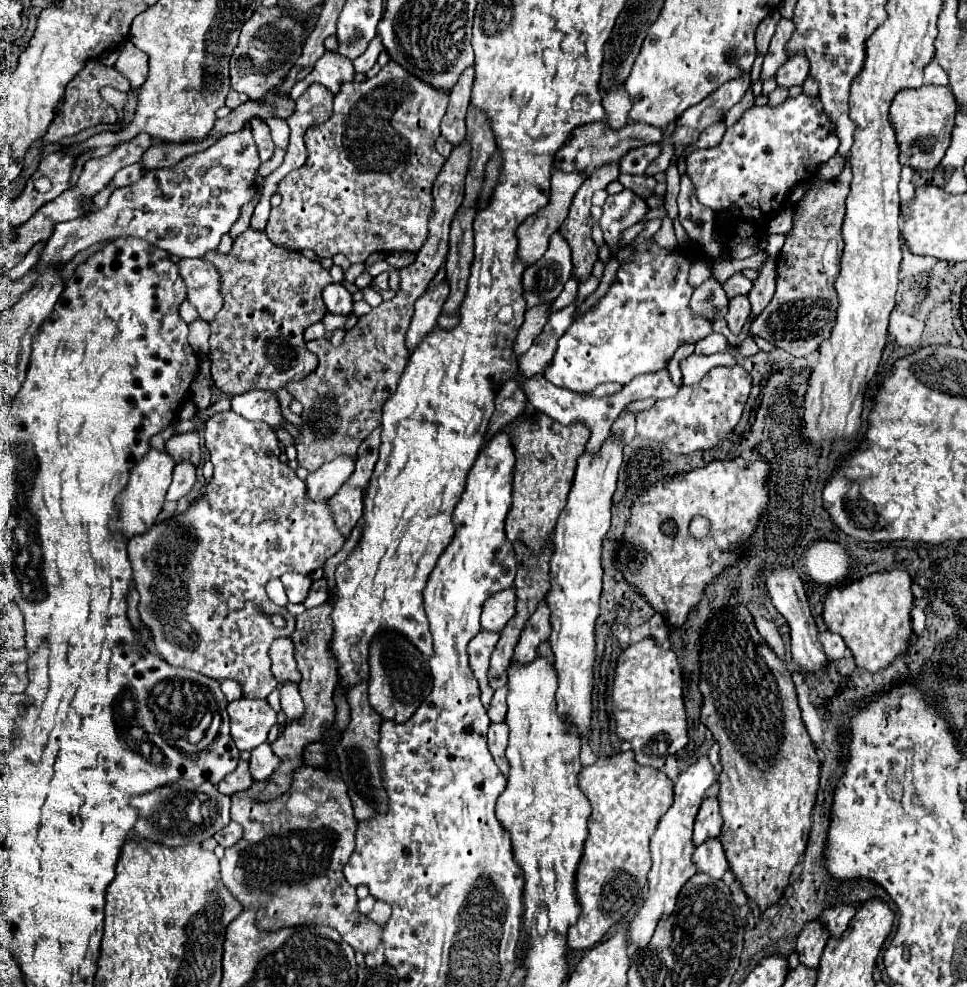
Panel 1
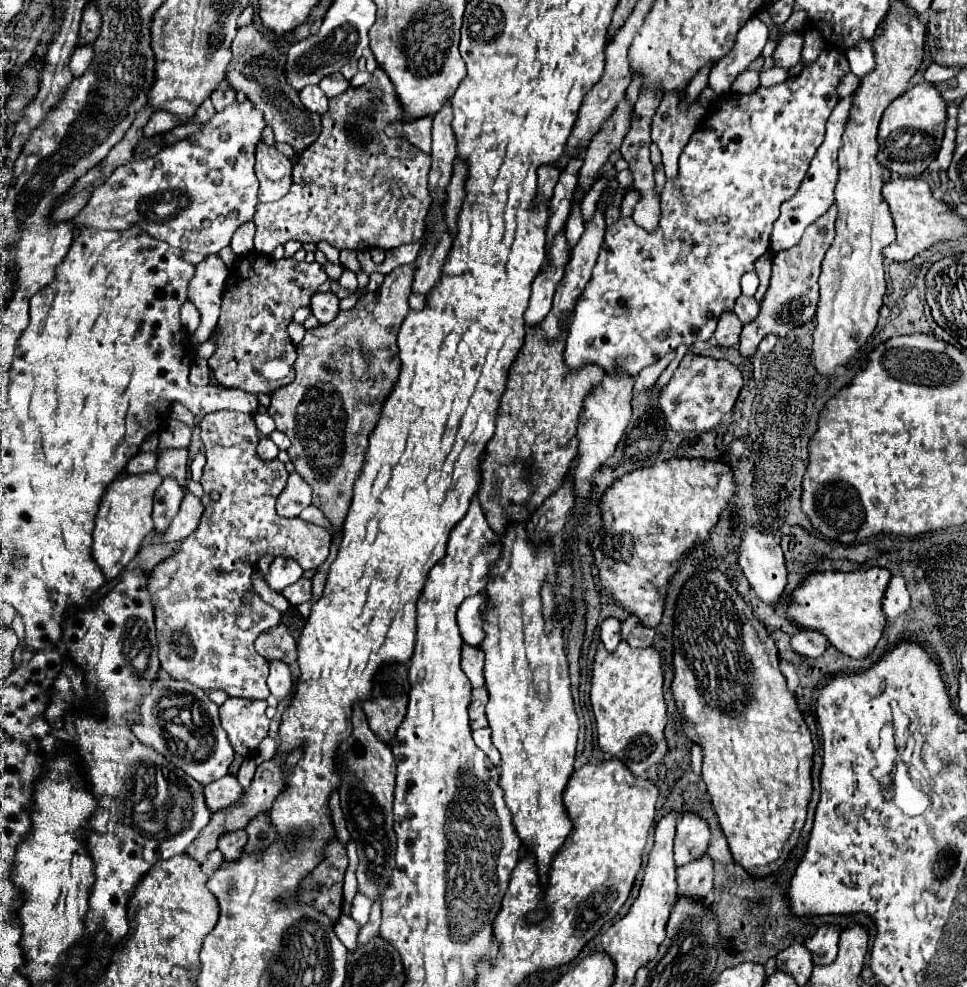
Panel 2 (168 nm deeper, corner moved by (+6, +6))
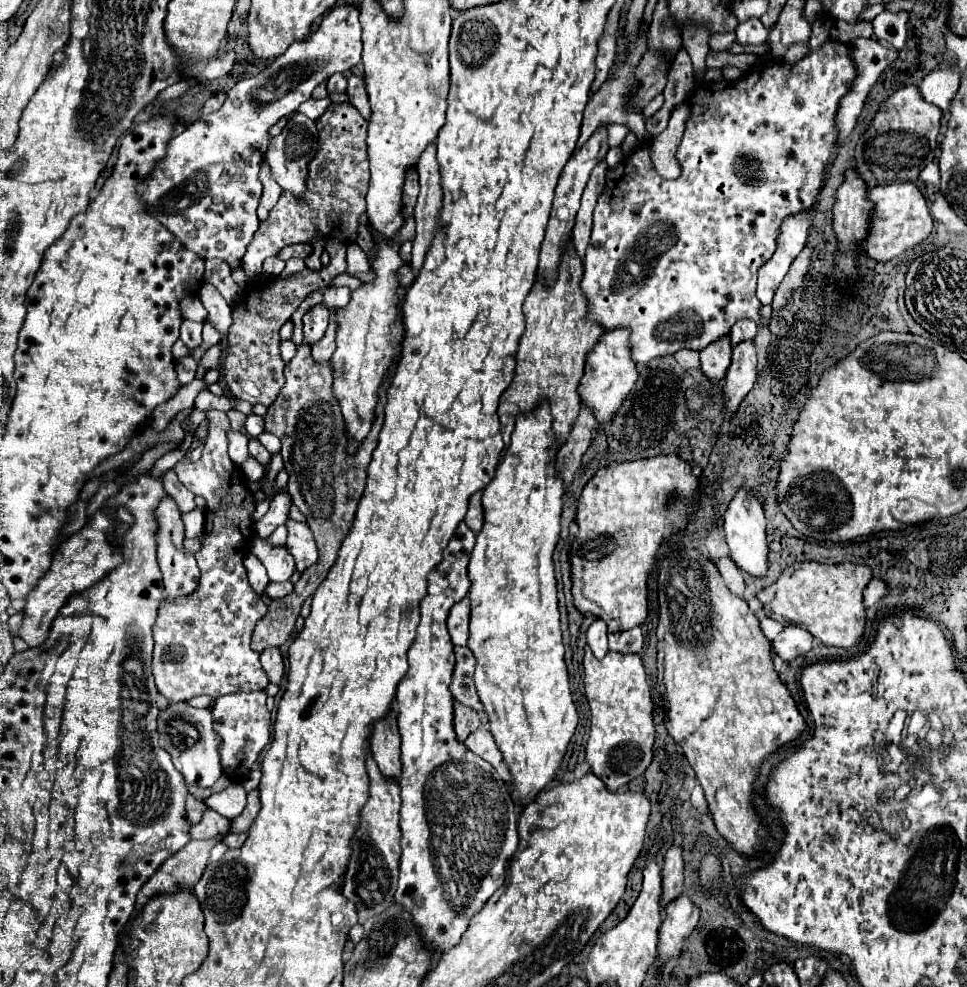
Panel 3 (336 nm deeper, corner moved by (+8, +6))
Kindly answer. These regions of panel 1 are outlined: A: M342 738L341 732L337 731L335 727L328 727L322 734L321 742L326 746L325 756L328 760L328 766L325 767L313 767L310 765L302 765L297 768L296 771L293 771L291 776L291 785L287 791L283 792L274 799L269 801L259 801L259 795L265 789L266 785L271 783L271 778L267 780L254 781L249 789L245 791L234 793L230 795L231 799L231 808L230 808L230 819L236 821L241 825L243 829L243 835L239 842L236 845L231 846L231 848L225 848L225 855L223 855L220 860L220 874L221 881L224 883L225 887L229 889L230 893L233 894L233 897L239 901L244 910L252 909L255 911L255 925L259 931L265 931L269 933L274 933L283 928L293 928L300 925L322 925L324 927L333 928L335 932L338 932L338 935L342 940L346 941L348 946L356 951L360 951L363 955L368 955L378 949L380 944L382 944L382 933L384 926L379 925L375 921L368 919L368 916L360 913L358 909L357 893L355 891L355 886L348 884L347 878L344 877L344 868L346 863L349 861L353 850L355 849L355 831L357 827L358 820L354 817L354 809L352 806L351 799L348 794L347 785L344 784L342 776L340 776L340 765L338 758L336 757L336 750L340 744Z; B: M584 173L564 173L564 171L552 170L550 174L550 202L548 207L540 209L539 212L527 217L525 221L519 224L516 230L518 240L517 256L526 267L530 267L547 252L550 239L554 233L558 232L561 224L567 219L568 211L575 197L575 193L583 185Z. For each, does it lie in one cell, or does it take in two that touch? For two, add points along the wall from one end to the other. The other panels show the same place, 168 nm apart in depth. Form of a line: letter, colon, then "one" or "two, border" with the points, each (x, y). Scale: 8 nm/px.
A: one
B: one

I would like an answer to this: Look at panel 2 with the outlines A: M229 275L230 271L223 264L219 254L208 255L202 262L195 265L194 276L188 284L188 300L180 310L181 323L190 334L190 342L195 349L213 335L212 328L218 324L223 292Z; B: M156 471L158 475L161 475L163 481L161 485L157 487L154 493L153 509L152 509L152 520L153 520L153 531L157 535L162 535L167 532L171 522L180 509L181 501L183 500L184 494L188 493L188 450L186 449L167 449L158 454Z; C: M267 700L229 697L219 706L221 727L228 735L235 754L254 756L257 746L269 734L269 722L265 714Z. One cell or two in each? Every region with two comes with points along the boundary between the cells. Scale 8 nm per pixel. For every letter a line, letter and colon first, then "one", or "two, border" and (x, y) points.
A: two, border (187, 300), (199, 313), (198, 326), (190, 334)
B: two, border (163, 478), (170, 476), (182, 488), (184, 493)
C: one

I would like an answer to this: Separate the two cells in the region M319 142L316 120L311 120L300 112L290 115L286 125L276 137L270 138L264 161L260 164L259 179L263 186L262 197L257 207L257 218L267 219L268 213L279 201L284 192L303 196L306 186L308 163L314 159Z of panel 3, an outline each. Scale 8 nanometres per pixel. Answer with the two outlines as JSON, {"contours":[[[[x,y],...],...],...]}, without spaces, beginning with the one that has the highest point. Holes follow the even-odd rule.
{"contours":[[[[300,112],[290,115],[286,125],[276,137],[270,138],[264,160],[270,164],[275,181],[283,192],[303,196],[306,186],[308,163],[314,159],[319,142],[319,130],[316,120],[311,120]]],[[[264,160],[260,164],[259,179],[263,186],[262,197],[257,207],[257,218],[260,221],[267,219],[268,213],[271,212],[271,209],[279,201],[281,194],[284,192],[277,181],[275,181],[274,176],[272,175],[272,169],[269,163]]]]}

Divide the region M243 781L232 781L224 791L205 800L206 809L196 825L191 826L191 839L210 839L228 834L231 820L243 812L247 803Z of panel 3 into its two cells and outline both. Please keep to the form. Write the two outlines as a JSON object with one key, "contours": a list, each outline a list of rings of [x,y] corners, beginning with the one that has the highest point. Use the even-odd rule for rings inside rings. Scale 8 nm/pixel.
{"contours":[[[[242,780],[232,781],[224,791],[210,795],[205,804],[223,817],[234,820],[245,809],[247,795]]],[[[206,806],[203,816],[196,825],[191,826],[191,839],[210,839],[228,834],[231,820],[217,813],[215,809]]]]}

